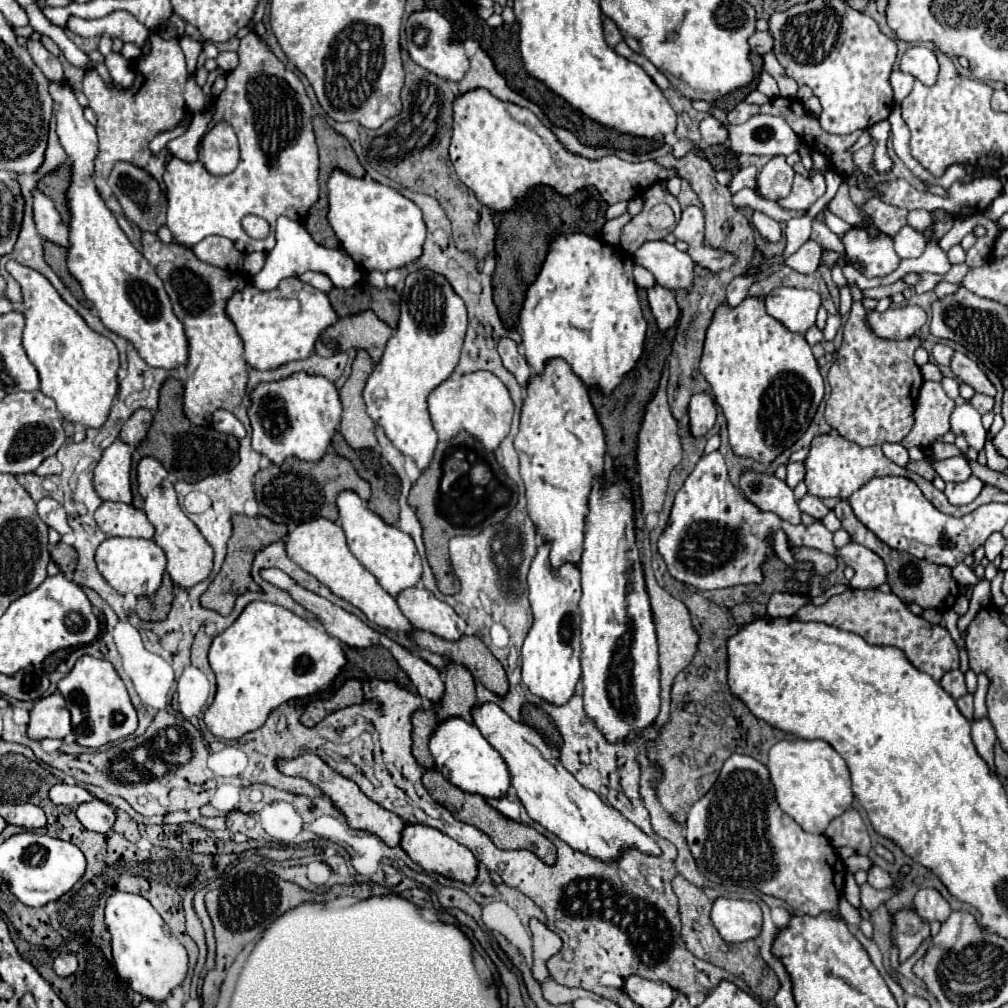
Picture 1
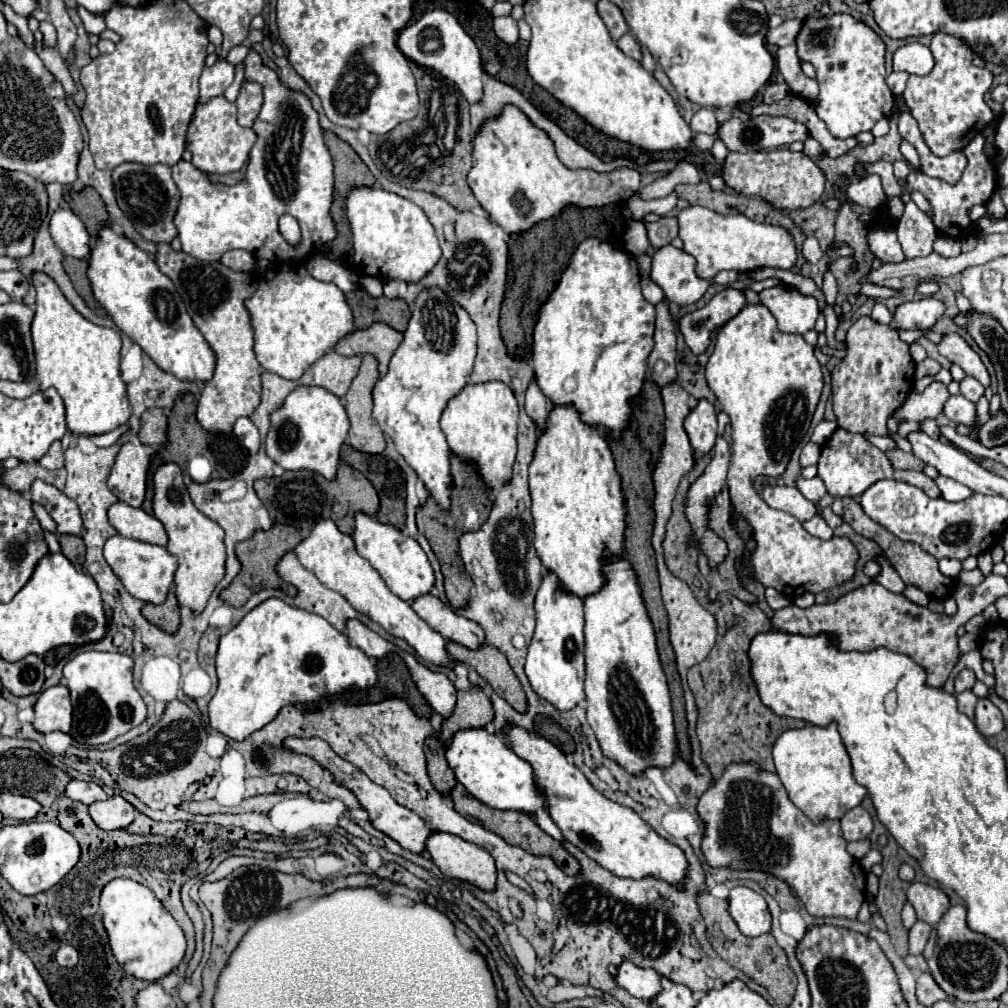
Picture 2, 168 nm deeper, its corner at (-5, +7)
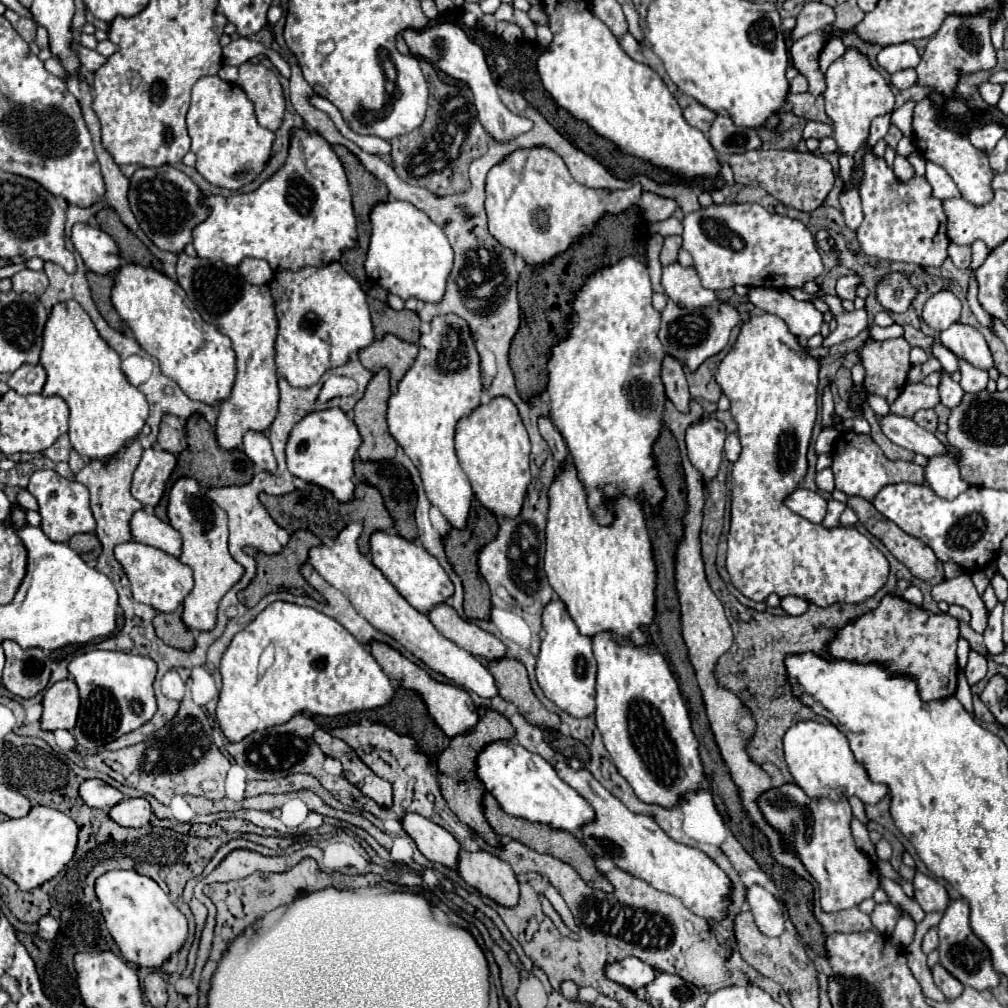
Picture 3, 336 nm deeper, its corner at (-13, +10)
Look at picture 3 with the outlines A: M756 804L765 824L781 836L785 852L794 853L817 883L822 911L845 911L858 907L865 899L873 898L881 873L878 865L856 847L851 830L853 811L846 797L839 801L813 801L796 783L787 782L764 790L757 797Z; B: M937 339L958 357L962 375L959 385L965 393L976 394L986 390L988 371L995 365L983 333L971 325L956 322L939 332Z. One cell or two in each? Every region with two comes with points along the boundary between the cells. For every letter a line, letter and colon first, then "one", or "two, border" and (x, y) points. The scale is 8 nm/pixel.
A: one
B: two, border (959, 360), (962, 358), (973, 366), (987, 372)

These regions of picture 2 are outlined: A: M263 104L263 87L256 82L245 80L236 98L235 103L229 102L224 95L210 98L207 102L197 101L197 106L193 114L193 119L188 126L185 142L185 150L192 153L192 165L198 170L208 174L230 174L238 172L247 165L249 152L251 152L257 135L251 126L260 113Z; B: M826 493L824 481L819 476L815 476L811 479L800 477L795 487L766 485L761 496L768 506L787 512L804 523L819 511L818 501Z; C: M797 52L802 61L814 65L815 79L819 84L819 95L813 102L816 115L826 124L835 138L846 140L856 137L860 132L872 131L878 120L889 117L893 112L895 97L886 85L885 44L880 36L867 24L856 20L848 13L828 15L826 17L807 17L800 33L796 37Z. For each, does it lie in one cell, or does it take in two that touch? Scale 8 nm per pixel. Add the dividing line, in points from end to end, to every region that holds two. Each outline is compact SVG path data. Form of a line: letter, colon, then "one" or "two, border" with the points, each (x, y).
A: two, border (235, 103), (236, 120), (241, 125), (250, 127)
B: two, border (795, 486), (806, 498), (817, 505)
C: one

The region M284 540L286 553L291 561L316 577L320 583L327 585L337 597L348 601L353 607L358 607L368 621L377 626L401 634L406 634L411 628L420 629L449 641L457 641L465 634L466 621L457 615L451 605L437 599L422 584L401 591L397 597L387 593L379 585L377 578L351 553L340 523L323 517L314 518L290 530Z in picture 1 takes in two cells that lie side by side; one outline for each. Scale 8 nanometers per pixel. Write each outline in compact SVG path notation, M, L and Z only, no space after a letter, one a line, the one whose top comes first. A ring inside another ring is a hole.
M323 517L314 518L290 530L286 536L287 556L301 569L316 577L341 599L358 607L368 621L401 634L411 631L412 625L397 606L396 597L387 593L374 577L351 553L341 524Z
M419 583L398 593L397 606L412 628L429 631L442 639L457 641L465 634L466 621L457 615L451 605L433 594Z

